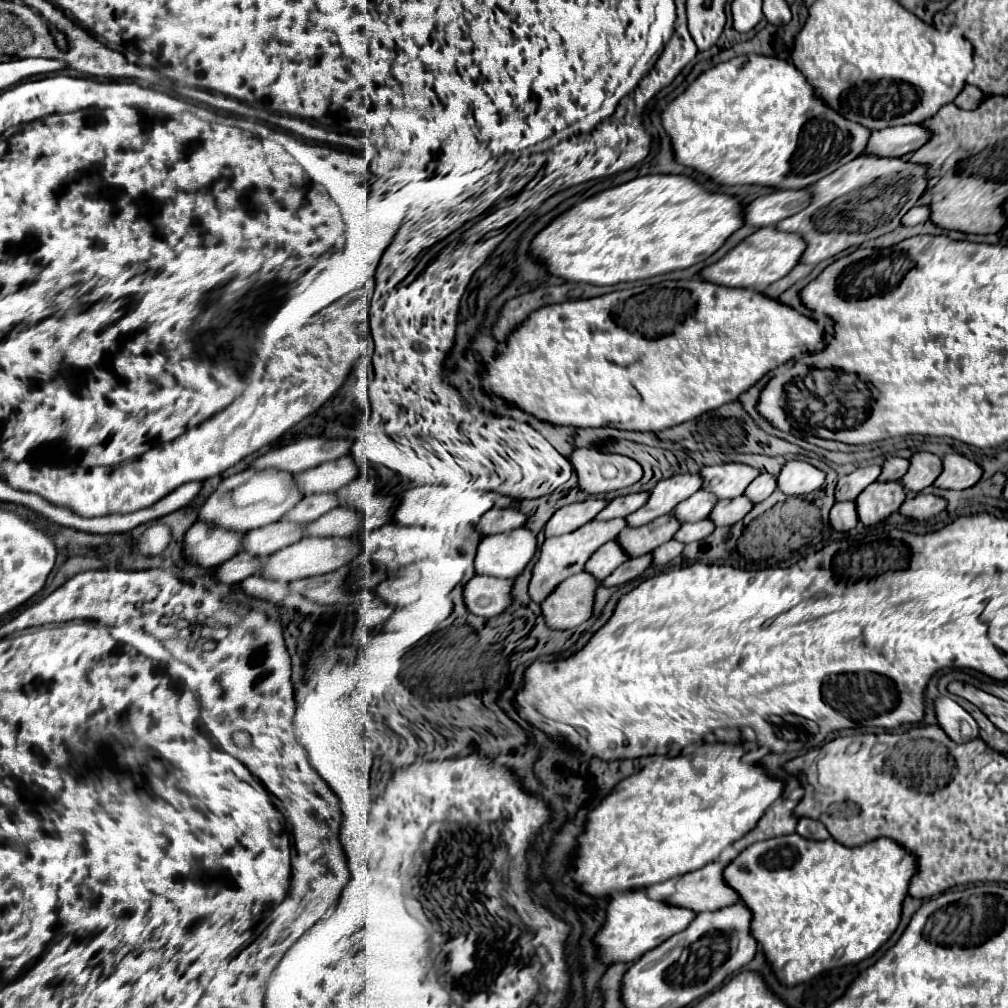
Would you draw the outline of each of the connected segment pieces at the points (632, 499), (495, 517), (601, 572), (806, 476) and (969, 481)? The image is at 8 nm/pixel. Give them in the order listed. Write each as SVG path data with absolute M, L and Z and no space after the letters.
M648 492L618 496L618 498L610 500L602 512L596 514L596 520L610 520L610 518L616 518L616 516L626 518L630 512L638 510L640 506L644 506L646 500L648 500Z
M492 508L484 512L484 516L474 524L474 528L482 536L488 536L488 534L500 534L500 532L520 528L524 526L524 522L526 516L516 508Z
M612 540L612 542L606 542L604 546L600 546L600 550L596 550L596 554L592 554L592 558L584 566L584 572L602 580L608 574L612 574L626 560L628 560L628 556L620 550L618 542Z
M790 460L776 476L776 490L790 496L802 496L818 490L824 482L824 474L814 466L798 460Z
M950 454L942 458L942 472L940 476L934 480L936 488L948 488L948 490L966 490L970 486L974 486L980 476L982 476L982 468L960 456L960 454Z

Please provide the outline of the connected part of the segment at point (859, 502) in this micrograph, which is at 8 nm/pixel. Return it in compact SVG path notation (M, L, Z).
M876 482L858 494L854 500L858 518L864 526L874 526L894 514L904 502L904 492L898 482Z

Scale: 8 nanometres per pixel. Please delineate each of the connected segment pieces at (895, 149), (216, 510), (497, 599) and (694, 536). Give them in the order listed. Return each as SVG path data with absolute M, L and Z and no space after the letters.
M894 126L888 130L876 130L870 134L868 144L862 156L880 156L880 158L900 158L928 140L928 130L922 126Z
M250 468L234 474L222 480L220 486L202 504L202 508L198 510L198 520L232 532L248 532L278 522L292 506L296 506L296 502L302 500L300 494L296 494L296 486L292 486L292 478L292 474L260 472Z
M474 576L462 588L466 608L484 618L498 616L510 604L512 580L502 580L494 576Z
M706 518L700 522L692 522L692 524L682 524L680 530L674 534L674 540L682 542L682 544L690 544L690 542L698 542L704 540L706 536L710 536L714 530L714 524Z

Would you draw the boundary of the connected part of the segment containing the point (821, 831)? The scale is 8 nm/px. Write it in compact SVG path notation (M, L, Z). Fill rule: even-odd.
M798 820L796 832L802 838L808 838L808 840L828 840L830 838L830 832L826 830L826 826L820 824L820 822L816 822L816 820ZM806 830L810 830L812 836L806 836Z

